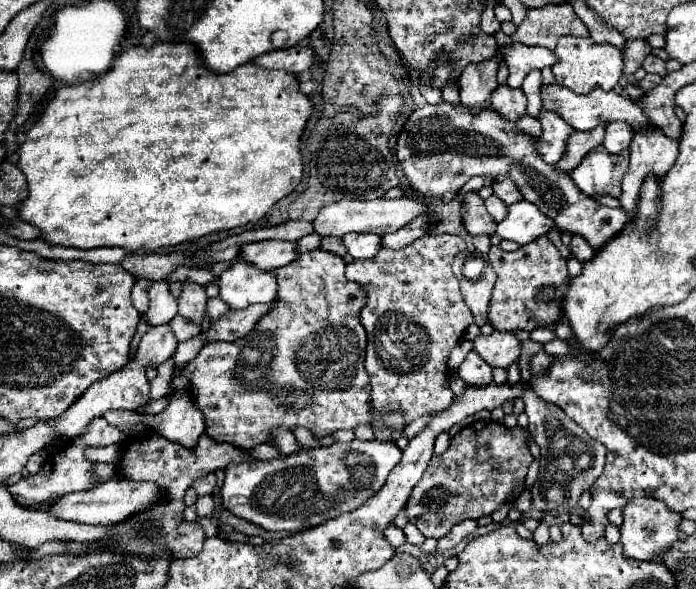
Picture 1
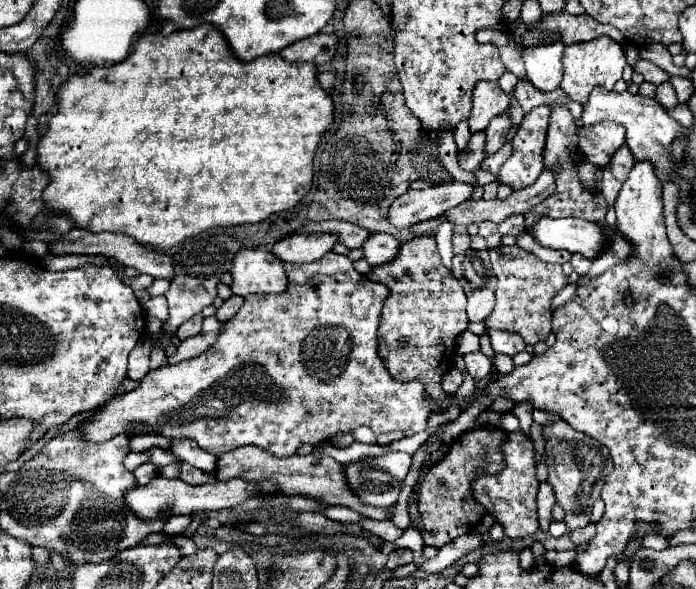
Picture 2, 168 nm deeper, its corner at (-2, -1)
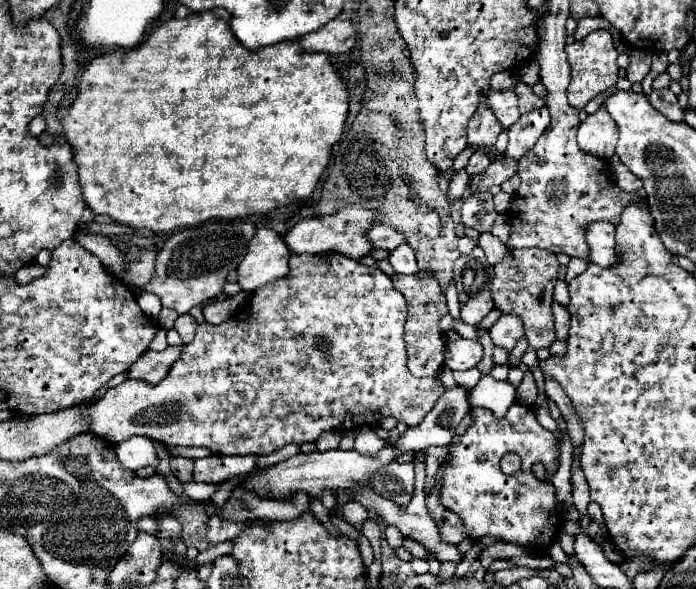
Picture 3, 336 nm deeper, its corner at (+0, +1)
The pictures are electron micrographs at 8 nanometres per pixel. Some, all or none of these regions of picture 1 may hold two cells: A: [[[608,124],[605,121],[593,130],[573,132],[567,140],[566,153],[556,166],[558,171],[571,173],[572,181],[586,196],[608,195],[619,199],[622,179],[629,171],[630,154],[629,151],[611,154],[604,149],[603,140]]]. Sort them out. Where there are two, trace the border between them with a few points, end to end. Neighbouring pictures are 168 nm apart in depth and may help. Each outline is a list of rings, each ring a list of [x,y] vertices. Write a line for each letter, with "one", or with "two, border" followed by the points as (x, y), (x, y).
A: two, border (602, 145), (600, 144), (593, 148), (570, 172)

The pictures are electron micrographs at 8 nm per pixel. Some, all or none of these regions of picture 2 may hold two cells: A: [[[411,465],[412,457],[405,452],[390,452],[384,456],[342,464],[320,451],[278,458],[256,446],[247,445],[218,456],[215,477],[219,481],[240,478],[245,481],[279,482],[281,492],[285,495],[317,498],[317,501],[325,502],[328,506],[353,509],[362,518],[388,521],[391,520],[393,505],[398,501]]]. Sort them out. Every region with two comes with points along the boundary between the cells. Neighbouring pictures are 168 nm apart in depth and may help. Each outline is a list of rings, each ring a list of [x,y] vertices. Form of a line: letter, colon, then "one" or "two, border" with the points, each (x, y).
A: two, border (345, 464), (344, 471), (348, 487), (365, 504), (377, 507), (392, 506)

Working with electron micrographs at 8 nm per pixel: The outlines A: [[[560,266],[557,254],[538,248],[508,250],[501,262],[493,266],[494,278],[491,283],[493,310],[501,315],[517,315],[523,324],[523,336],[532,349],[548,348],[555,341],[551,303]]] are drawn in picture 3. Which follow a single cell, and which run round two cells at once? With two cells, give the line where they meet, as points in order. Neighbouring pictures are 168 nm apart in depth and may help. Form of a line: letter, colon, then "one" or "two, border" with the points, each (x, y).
A: one

